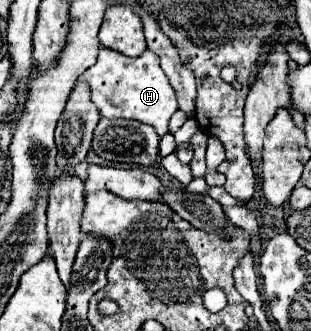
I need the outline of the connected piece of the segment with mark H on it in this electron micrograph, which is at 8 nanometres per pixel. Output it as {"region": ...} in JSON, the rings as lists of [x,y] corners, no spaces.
{"region":[[[99,48],[97,62],[87,68],[79,80],[91,86],[91,100],[105,118],[133,118],[143,124],[151,124],[159,136],[165,136],[169,130],[169,118],[177,112],[175,92],[161,70],[159,56],[145,50],[137,58],[123,56],[111,48]]]}

